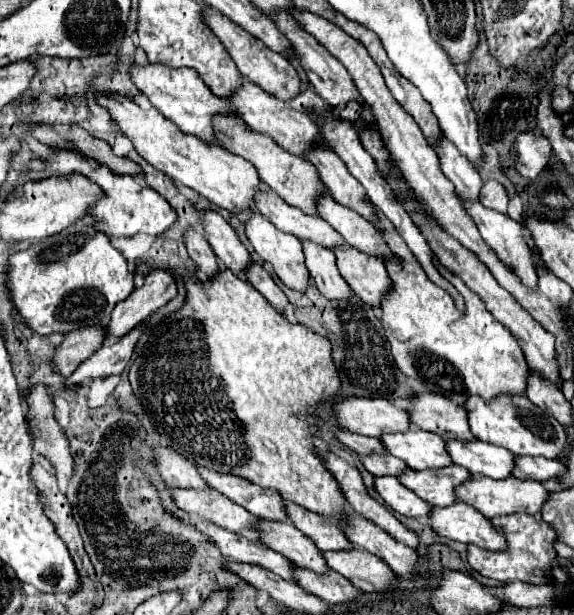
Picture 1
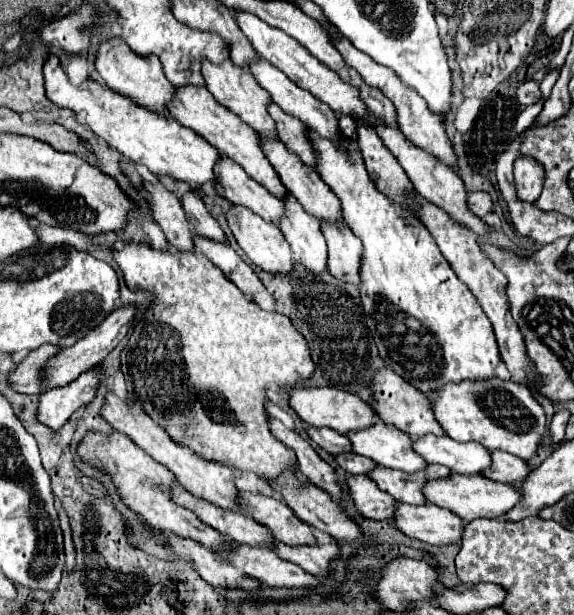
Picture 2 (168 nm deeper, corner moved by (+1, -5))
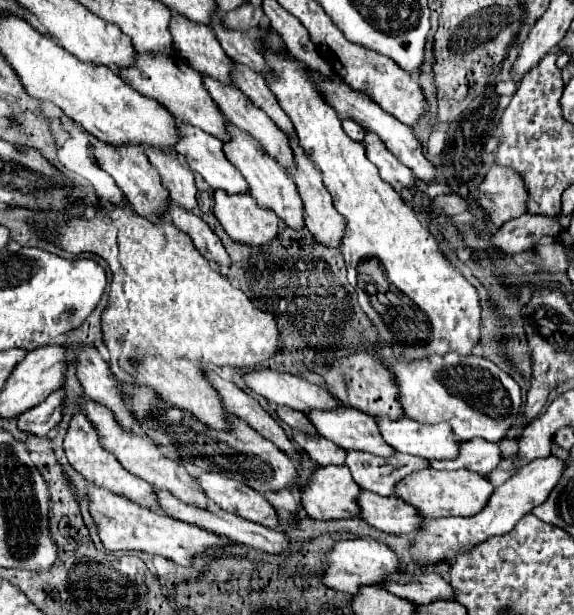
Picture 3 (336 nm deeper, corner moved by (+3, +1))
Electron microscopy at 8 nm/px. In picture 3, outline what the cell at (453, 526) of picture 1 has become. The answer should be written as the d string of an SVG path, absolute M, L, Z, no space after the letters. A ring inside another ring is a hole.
M360 491L356 499L360 505L360 519L384 533L412 535L420 527L418 511L398 497L380 497L370 491Z

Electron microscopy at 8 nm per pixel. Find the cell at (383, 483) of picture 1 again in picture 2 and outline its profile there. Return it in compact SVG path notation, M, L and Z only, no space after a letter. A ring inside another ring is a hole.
M350 475L348 477L350 495L354 505L360 509L364 517L390 521L394 519L394 499L386 495L386 491L378 491L378 485L368 475Z

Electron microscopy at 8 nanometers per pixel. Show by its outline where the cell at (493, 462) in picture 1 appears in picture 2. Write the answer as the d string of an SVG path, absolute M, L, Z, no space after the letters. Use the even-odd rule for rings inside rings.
M424 435L414 441L414 451L428 463L446 465L460 475L482 475L490 467L490 451L480 443L458 443L450 437Z

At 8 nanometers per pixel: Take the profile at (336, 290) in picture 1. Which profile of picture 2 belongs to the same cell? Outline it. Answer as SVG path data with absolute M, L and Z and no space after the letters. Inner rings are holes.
M288 195L284 203L286 203L286 215L278 223L278 227L282 229L286 241L290 243L294 259L314 275L324 273L328 269L326 267L328 253L318 219L310 217L292 195Z

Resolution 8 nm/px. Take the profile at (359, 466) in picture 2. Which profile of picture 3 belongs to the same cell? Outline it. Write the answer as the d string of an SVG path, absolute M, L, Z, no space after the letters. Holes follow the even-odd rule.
M294 431L292 433L292 441L296 441L296 445L308 453L308 457L312 461L316 461L318 465L342 465L346 451L340 449L338 445L334 445L332 441L326 441L320 435L312 435L312 433L300 433Z

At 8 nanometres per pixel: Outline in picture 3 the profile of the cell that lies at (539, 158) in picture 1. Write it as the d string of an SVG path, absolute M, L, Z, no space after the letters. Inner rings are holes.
M498 165L490 167L484 181L478 185L476 195L480 209L496 227L502 227L514 217L520 217L524 213L526 199L528 193L520 175Z

